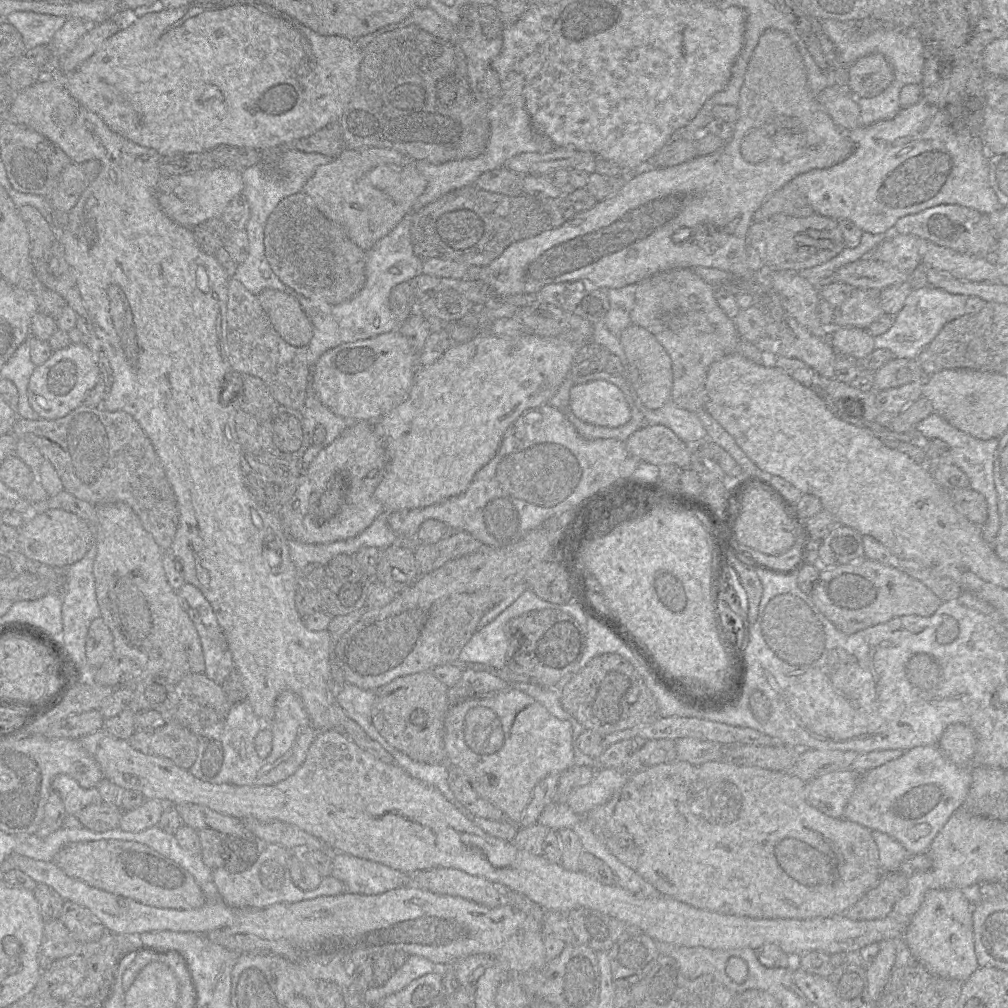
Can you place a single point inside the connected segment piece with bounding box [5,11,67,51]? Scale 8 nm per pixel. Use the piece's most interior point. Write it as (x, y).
(36, 29)

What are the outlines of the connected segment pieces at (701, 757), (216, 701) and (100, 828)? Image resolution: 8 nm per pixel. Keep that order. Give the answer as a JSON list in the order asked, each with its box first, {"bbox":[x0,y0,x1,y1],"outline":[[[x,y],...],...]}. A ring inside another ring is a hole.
[{"bbox":[674,737,723,765],"outline":[[[684,737],[674,740],[677,759],[693,765],[721,760],[723,745],[717,742]]]},{"bbox":[178,673,232,721],"outline":[[[188,673],[178,685],[182,692],[187,692],[197,698],[201,705],[213,707],[220,721],[227,715],[232,706],[221,685],[209,679],[204,673]]]},{"bbox":[75,802,122,832],"outline":[[[102,802],[82,808],[75,816],[84,827],[95,832],[105,832],[119,827],[122,812],[118,805]]]}]

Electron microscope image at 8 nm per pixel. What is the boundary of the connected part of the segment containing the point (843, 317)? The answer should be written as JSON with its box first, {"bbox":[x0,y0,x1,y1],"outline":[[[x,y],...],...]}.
{"bbox":[834,289,883,329],"outline":[[[853,289],[850,296],[834,308],[834,327],[867,329],[883,311],[878,289]]]}

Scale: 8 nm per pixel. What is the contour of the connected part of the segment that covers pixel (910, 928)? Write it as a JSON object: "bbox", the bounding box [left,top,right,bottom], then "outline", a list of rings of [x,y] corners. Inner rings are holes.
{"bbox":[903,888,979,982],"outline":[[[956,888],[933,889],[925,894],[918,911],[910,918],[903,937],[911,953],[930,973],[964,982],[979,968],[973,937],[974,906],[964,891]]]}

